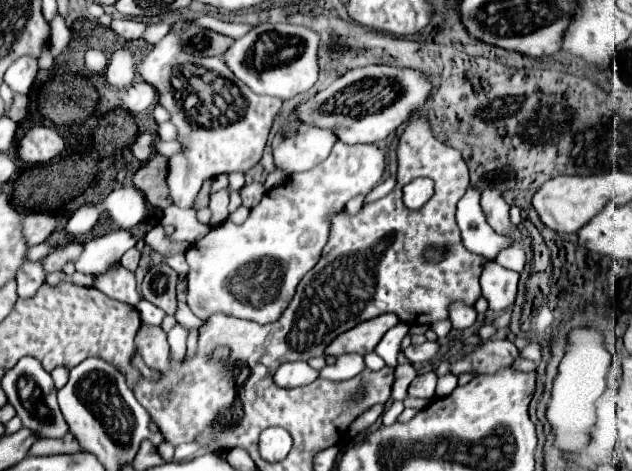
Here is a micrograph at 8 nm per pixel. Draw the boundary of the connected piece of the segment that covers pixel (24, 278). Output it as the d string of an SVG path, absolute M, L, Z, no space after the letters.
M40 260L26 262L22 266L22 270L18 270L18 274L16 274L18 296L20 298L32 298L38 292L38 288L44 284L44 278L46 278L46 270L44 270Z

